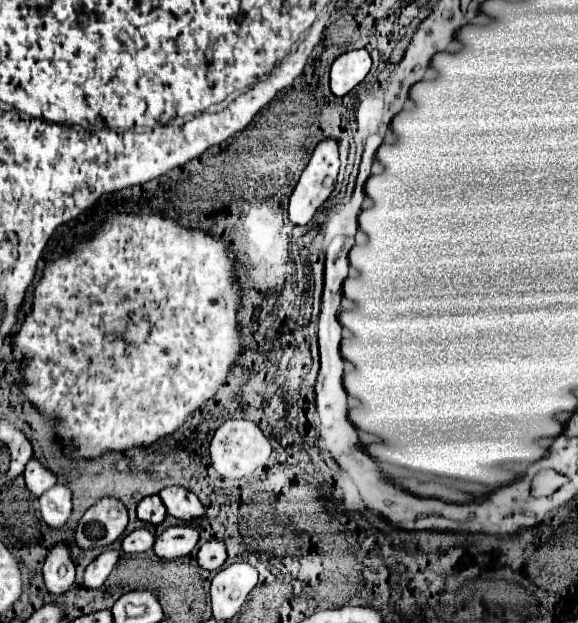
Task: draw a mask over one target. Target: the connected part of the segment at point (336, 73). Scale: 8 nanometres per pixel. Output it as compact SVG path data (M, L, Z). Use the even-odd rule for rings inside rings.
M350 50L340 54L330 70L330 88L336 96L346 96L370 72L372 58L366 50Z

